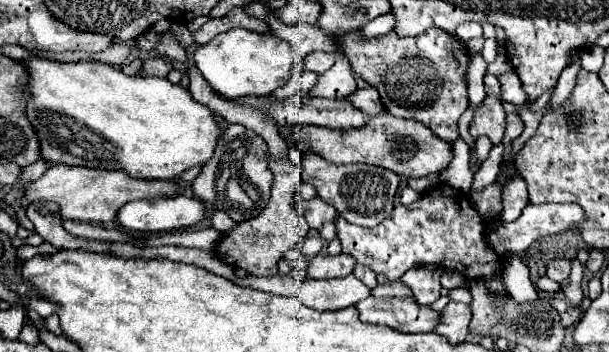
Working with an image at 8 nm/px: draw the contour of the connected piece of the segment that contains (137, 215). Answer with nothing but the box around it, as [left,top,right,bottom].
[116,196,206,232]

